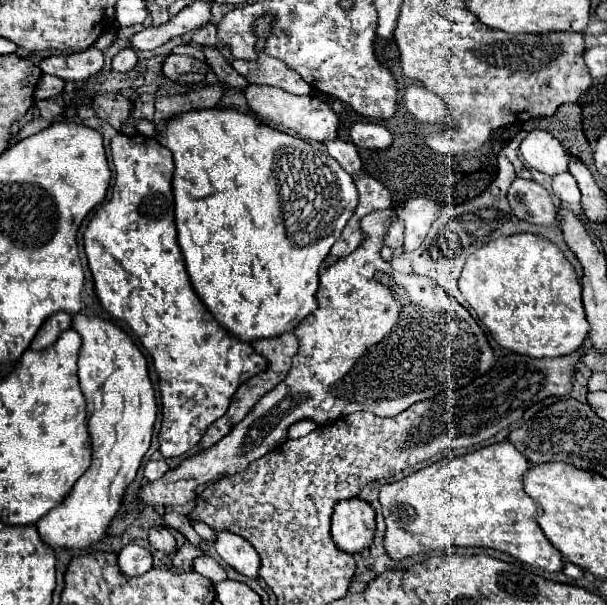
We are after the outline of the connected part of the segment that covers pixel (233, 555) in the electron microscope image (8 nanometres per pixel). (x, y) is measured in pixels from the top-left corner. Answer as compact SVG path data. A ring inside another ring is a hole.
M220 530L216 534L214 546L222 560L228 562L234 570L248 578L258 576L258 554L244 538L232 534L230 530Z

